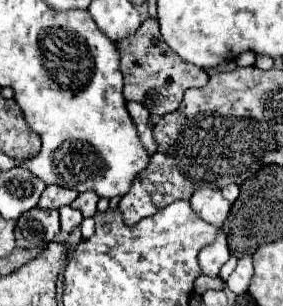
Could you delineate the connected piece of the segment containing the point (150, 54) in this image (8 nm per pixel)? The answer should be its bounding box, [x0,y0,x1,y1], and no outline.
[116,18,208,118]

